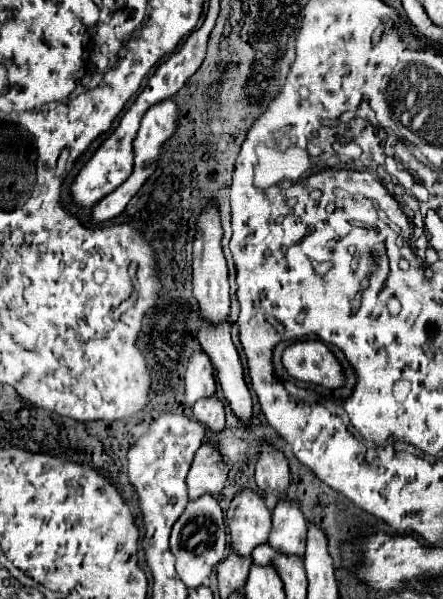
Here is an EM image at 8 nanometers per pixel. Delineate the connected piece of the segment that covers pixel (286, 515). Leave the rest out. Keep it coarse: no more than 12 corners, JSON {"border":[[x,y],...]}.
{"border":[[282,500],[272,512],[270,548],[304,556],[308,524]]}

